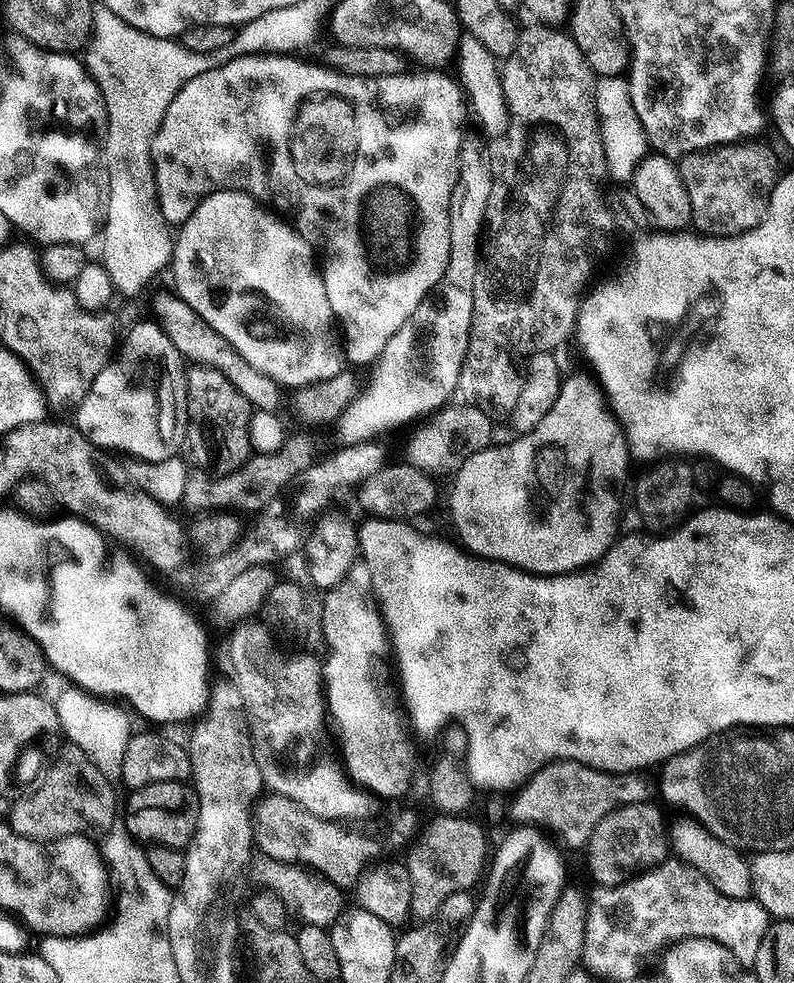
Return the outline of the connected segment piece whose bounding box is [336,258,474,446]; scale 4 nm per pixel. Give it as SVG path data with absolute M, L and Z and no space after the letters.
M448 258L446 270L443 271L438 284L432 288L429 297L415 307L410 318L391 336L390 341L383 347L382 354L369 369L371 372L366 386L363 385L357 391L337 420L336 430L343 445L370 442L372 438L412 419L415 421L437 411L455 395L472 325L473 284L474 280L452 280L452 260Z

